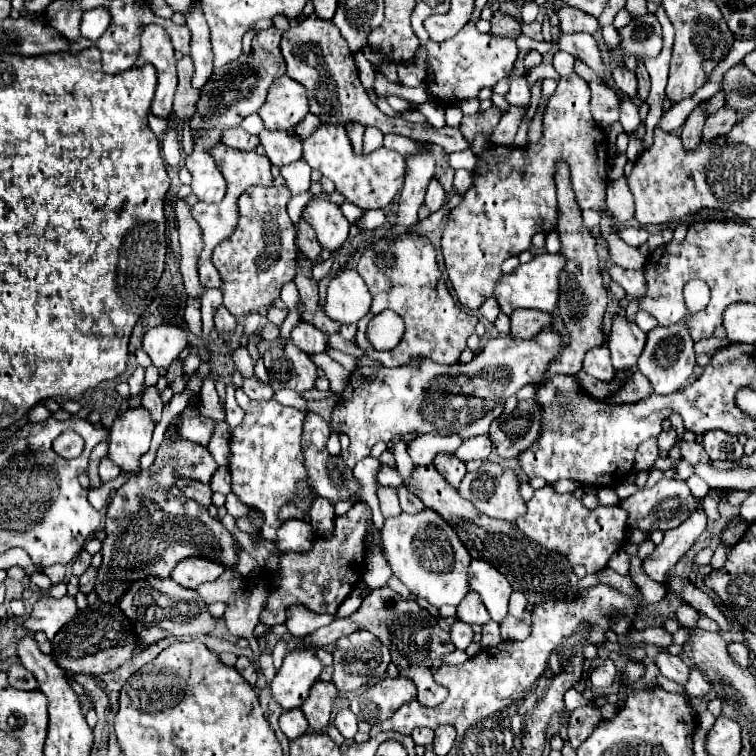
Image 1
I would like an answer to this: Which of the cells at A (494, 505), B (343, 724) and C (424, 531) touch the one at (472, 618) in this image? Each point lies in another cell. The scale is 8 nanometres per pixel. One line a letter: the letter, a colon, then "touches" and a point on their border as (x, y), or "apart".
A: apart
B: apart
C: touches (463, 598)

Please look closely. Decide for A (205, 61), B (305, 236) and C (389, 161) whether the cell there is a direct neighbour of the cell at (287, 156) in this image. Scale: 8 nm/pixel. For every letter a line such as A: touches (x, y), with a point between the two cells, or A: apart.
A: apart
B: apart
C: touches (302, 149)

